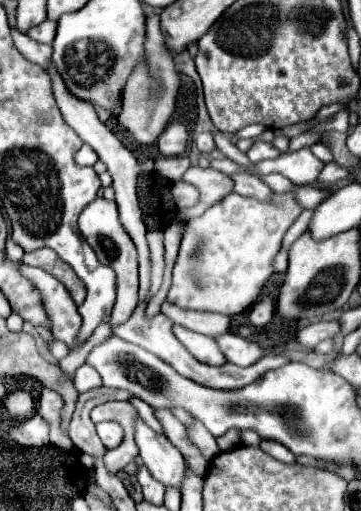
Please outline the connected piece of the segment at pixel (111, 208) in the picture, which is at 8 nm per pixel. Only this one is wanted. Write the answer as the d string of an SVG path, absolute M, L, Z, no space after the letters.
M99 196L91 204L87 204L83 208L83 212L79 214L79 230L85 236L87 244L91 244L91 248L95 250L99 262L103 262L103 264L107 264L107 266L111 266L115 270L115 274L117 274L117 302L115 302L115 308L113 308L113 314L111 314L109 322L99 325L89 337L89 340L79 350L73 350L63 360L59 360L59 366L65 372L69 372L69 374L73 374L79 366L85 364L85 358L87 358L91 346L97 346L103 340L107 340L113 334L113 328L115 326L119 326L119 324L123 324L123 322L129 320L129 316L135 310L137 286L139 286L139 278L137 278L137 250L135 250L135 244L131 242L129 234L125 232L125 228L119 222L117 206L115 206L113 200L105 200L105 198Z

